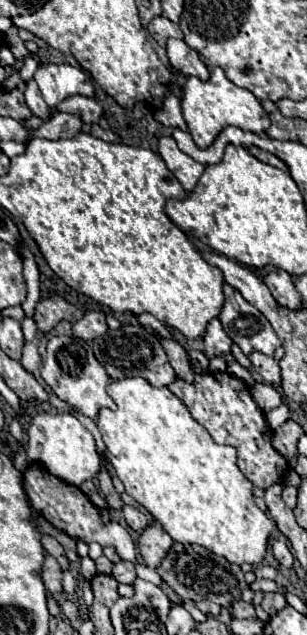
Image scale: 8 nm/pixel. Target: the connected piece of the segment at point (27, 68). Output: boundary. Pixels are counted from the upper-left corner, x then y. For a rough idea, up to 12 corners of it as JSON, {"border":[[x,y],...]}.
{"border":[[35,57],[25,59],[19,75],[21,81],[31,79],[39,63]]}

